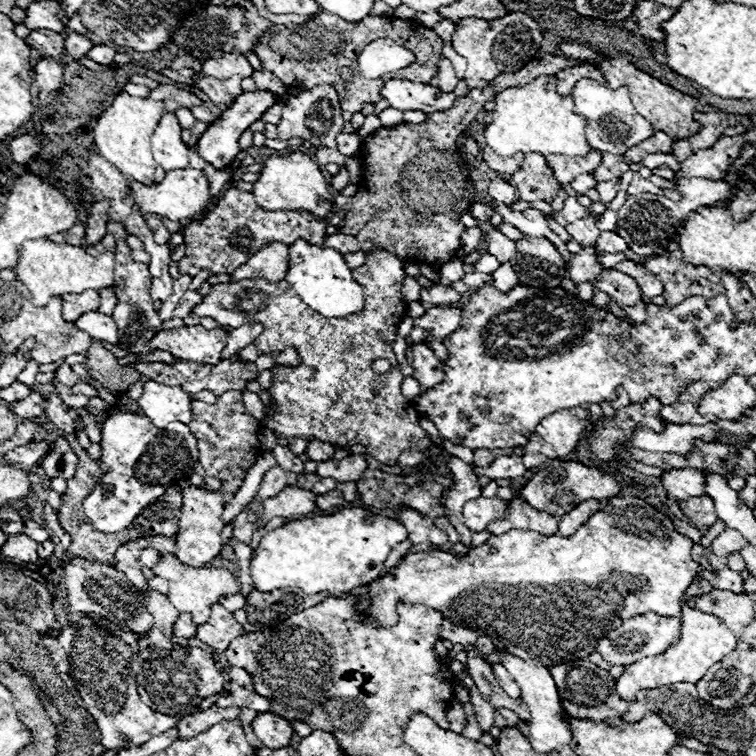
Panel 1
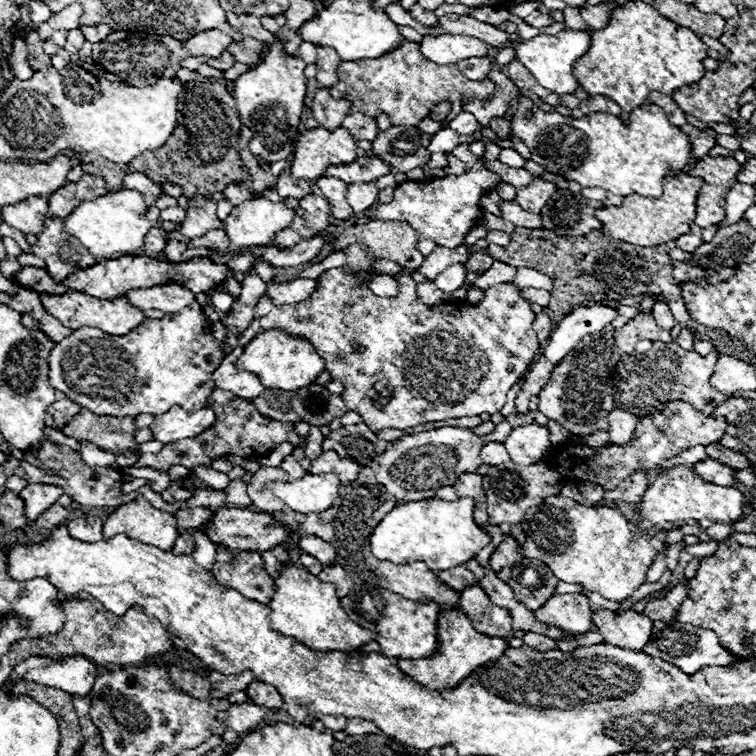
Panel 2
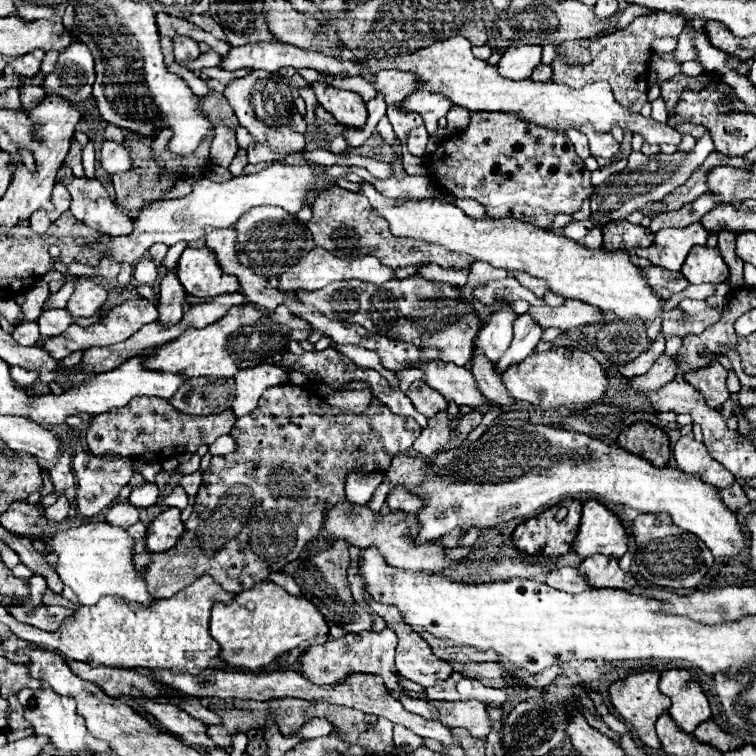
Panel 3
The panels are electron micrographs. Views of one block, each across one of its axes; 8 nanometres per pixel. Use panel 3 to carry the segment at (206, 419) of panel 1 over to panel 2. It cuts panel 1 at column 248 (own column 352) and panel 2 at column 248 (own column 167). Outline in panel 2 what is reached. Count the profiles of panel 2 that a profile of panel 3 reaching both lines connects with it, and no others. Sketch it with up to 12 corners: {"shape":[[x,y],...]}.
{"shape":[[218,548],[220,584],[266,604],[274,580],[260,552]]}

